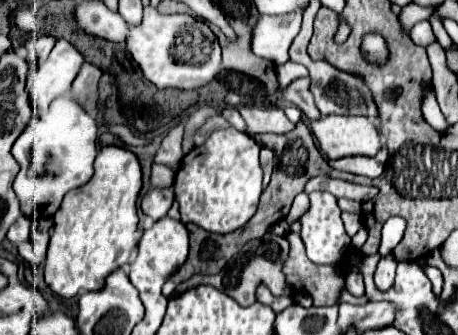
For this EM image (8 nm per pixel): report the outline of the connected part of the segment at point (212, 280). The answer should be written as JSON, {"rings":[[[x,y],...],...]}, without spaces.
{"rings":[[[266,233],[260,239],[254,239],[250,243],[246,243],[242,247],[242,251],[232,259],[232,263],[228,263],[228,267],[224,267],[218,275],[192,275],[188,281],[180,283],[178,289],[174,289],[174,293],[170,297],[176,297],[192,287],[198,285],[212,285],[218,291],[226,293],[228,297],[232,297],[236,303],[240,305],[252,305],[256,303],[256,287],[258,283],[268,285],[268,289],[272,291],[272,295],[292,295],[292,289],[286,289],[286,279],[282,273],[282,265],[286,261],[286,237],[276,237],[272,233]]]}

